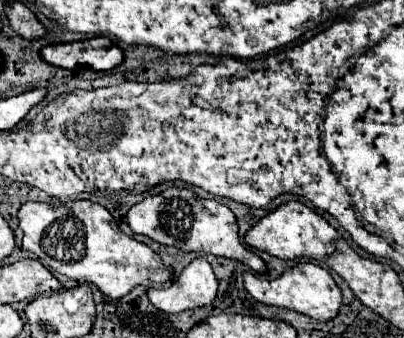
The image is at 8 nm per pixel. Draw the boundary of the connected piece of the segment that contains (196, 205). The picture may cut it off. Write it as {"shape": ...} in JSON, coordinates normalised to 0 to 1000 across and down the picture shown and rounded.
{"shape":[[[421,550],[396,574],[361,580],[351,598],[317,621],[317,669],[337,692],[356,692],[396,722],[436,728],[455,746],[515,746],[530,757],[559,757],[614,781],[629,805],[658,805],[658,781],[634,757],[634,775],[609,775],[614,734],[594,722],[589,663],[574,621],[535,592],[495,586],[470,556]]]}

